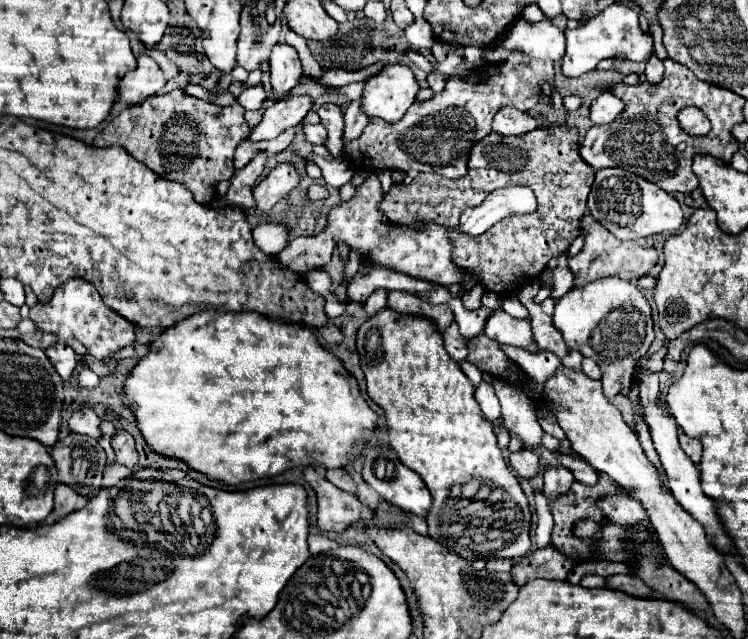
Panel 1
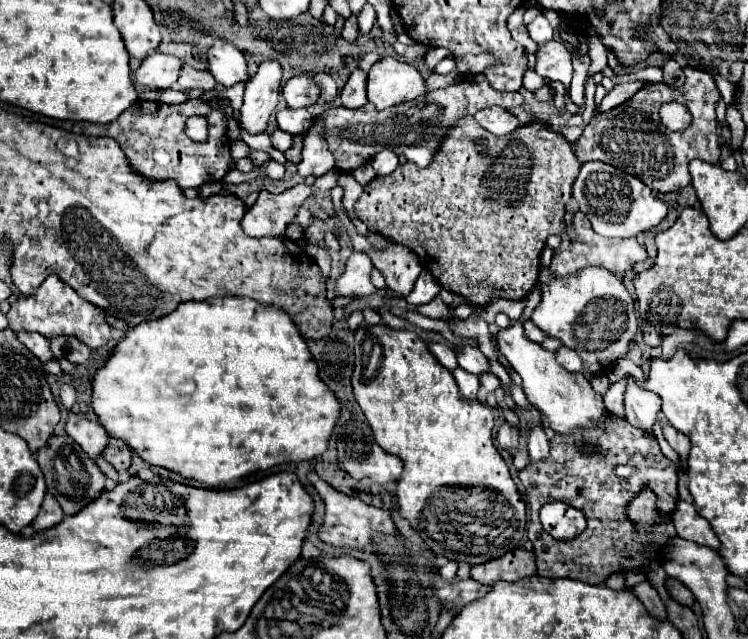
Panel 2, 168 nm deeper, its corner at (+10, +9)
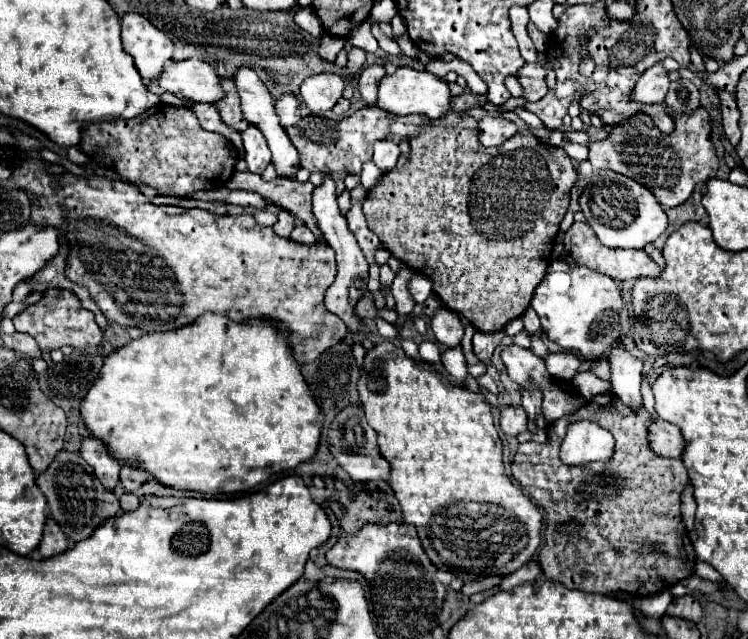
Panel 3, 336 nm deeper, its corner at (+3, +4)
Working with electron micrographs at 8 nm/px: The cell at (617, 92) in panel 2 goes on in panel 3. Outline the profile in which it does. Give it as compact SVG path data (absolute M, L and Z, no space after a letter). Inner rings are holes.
M655 63L651 69L647 69L637 87L631 93L631 99L635 99L637 103L663 103L665 101L665 93L669 89L669 79L667 79L667 71L663 69L661 63Z

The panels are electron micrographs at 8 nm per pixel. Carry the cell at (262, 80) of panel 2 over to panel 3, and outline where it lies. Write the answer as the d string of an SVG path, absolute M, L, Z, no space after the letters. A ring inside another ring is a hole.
M249 125L243 135L243 147L245 147L245 161L249 171L263 173L263 169L269 163L269 147L265 145L265 135L255 125Z

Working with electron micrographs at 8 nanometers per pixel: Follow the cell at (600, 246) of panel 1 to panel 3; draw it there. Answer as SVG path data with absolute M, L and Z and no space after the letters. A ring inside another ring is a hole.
M573 223L569 227L569 231L565 233L565 253L563 253L563 261L569 267L589 267L597 273L609 275L615 281L629 281L629 279L639 279L639 277L657 277L661 273L661 267L643 251L643 249L609 249L605 245L601 245L601 241L597 239L597 235L593 233L593 229L587 223Z

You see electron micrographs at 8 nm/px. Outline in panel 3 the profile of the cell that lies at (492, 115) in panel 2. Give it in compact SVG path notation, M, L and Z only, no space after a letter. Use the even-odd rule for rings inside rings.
M485 117L479 121L479 141L483 145L499 147L515 133L517 133L517 127L503 117Z

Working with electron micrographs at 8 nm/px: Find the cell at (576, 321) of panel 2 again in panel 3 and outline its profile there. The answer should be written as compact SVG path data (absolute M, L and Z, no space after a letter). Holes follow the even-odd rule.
M561 259L551 261L545 279L535 289L531 307L537 311L547 337L563 349L577 351L583 361L603 357L609 349L621 345L623 333L633 329L633 317L615 279L585 267L571 269Z

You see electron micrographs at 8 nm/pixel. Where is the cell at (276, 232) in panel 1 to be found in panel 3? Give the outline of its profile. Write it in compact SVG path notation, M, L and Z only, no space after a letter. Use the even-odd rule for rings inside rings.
M281 211L277 217L277 223L273 225L273 231L281 237L289 237L291 229L293 229L293 217L287 211Z

